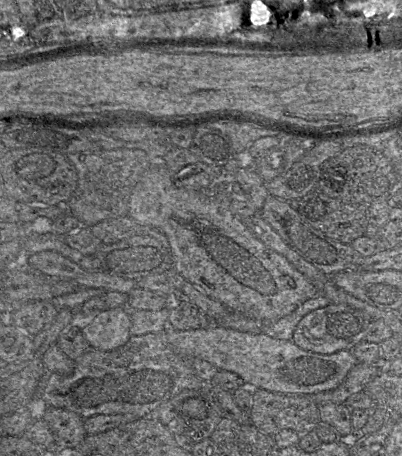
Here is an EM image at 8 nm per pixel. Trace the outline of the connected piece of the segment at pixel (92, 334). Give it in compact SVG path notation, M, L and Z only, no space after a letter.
M107 308L88 322L81 323L81 332L91 348L112 351L131 337L130 311L127 308Z

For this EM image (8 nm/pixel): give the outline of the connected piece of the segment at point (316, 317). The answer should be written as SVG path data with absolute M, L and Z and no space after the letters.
M329 303L306 314L297 324L291 340L301 349L319 354L351 351L357 343L365 341L365 332L371 320L358 309L344 304Z

